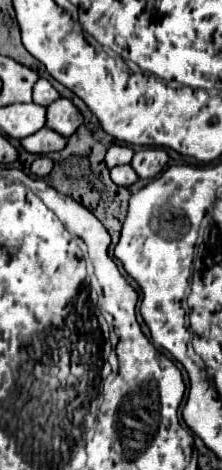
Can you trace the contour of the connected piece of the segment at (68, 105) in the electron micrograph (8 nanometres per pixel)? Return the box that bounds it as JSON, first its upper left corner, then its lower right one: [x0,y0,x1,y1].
[47,98,83,138]

